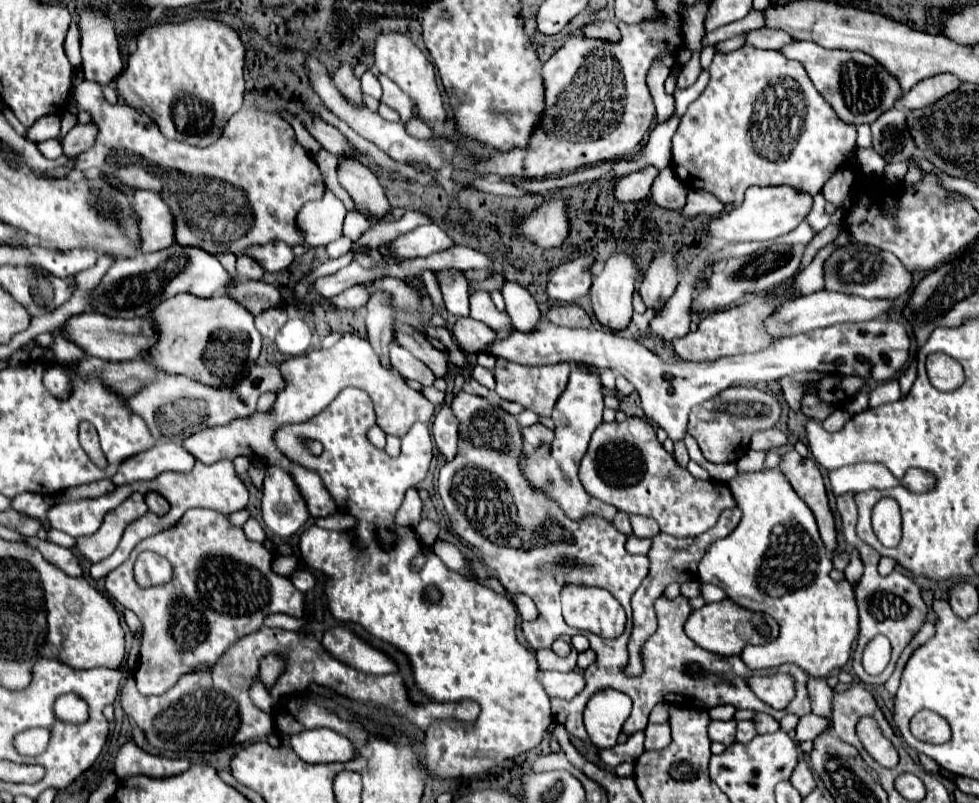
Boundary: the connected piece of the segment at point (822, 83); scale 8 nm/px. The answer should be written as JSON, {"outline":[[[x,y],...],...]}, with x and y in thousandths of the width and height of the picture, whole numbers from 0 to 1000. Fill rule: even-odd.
{"outline":[[[810,51],[806,56],[800,56],[796,64],[802,71],[820,78],[835,113],[841,118],[843,126],[847,126],[847,131],[851,131],[853,141],[863,153],[869,156],[892,153],[900,141],[908,138],[914,131],[916,121],[920,118],[916,101],[912,101],[912,96],[886,66],[843,61],[828,51]]]}

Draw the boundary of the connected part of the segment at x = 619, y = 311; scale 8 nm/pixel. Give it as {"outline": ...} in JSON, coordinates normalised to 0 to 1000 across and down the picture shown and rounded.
{"outline":[[[632,315],[622,320],[622,325],[616,330],[616,337],[606,347],[604,355],[604,375],[606,375],[606,387],[610,400],[624,410],[624,412],[636,412],[642,407],[645,402],[645,392],[647,392],[647,382],[645,382],[645,370],[649,362],[649,345],[651,345],[651,335],[649,328],[642,318]]]}

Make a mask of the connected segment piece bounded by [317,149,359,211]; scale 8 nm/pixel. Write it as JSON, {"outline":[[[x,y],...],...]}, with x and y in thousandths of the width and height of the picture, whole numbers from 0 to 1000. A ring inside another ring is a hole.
{"outline":[[[328,186],[326,193],[324,193],[324,205],[326,205],[326,213],[328,213],[330,223],[332,223],[332,230],[352,253],[354,263],[367,263],[365,255],[363,255],[363,250],[356,245],[356,240],[344,225],[344,198],[336,188]]]}

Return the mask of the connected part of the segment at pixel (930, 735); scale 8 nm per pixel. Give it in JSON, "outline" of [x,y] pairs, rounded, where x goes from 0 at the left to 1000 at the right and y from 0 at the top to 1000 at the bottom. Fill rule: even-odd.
{"outline":[[[939,885],[931,895],[931,913],[937,920],[949,923],[949,925],[967,925],[971,920],[969,900],[953,885]]]}

